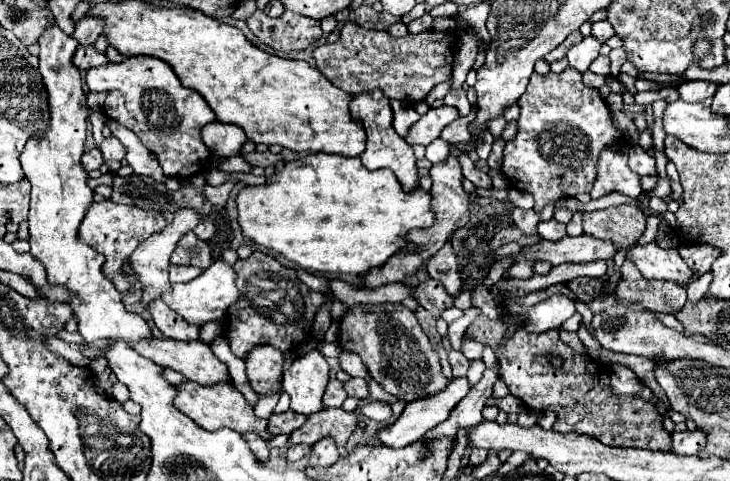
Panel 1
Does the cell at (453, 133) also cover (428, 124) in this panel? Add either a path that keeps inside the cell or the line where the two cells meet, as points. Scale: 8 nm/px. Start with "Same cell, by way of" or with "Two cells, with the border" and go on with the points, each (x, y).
Two cells, with the border (440, 138), (443, 129), (445, 129), (445, 127), (448, 124), (451, 124), (453, 121), (458, 119), (460, 115)

